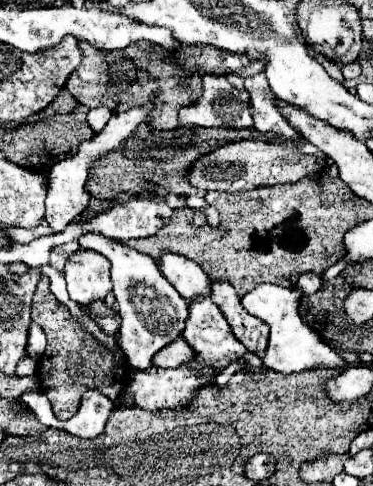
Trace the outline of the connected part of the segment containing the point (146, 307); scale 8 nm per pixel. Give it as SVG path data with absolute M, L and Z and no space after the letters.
M101 234L81 236L79 248L99 252L111 262L113 294L117 302L117 312L123 318L121 328L117 332L117 342L135 370L149 368L155 352L181 338L181 332L185 330L185 320L189 316L189 304L161 274L153 258L127 248L121 242L109 240Z

